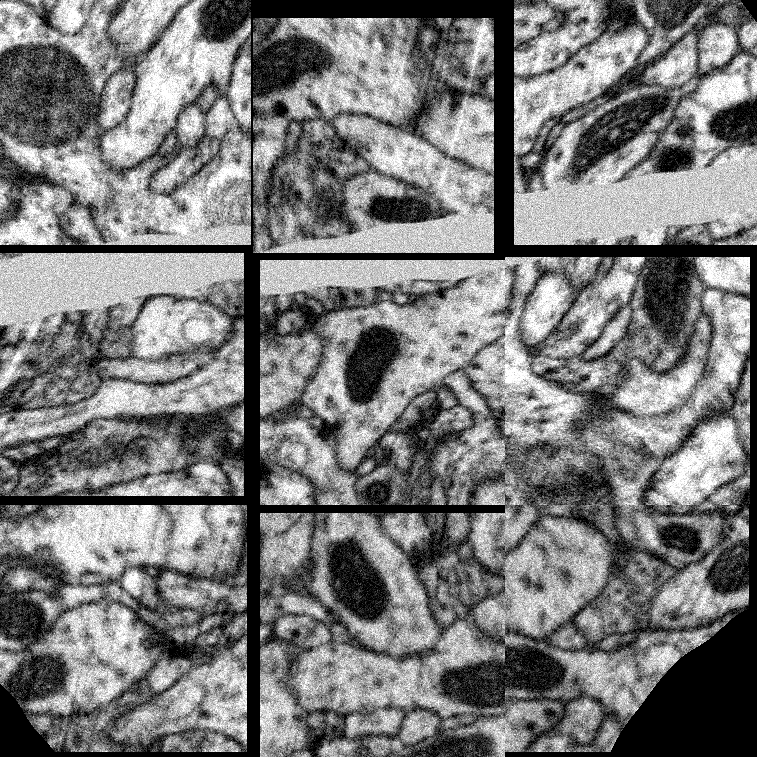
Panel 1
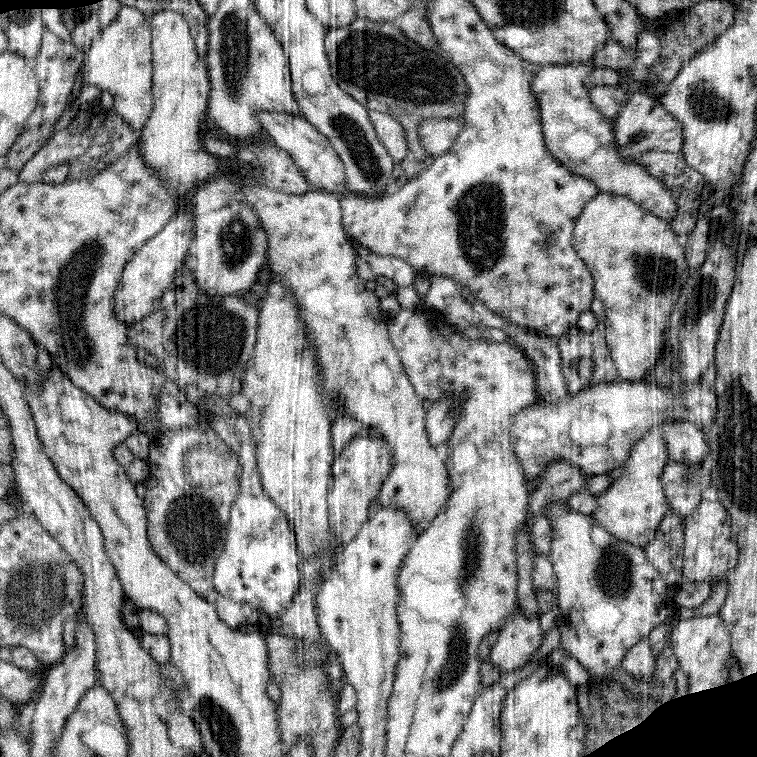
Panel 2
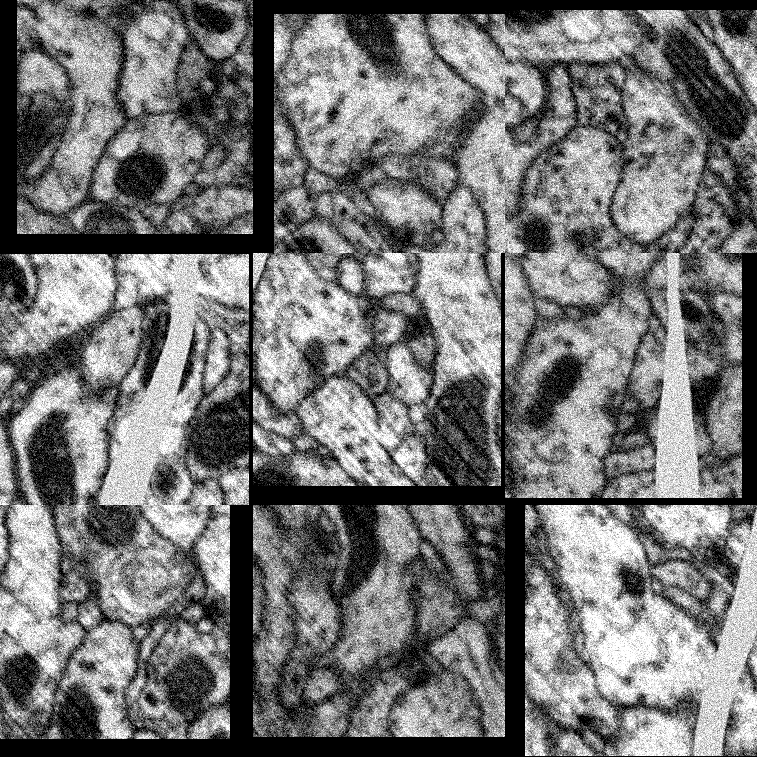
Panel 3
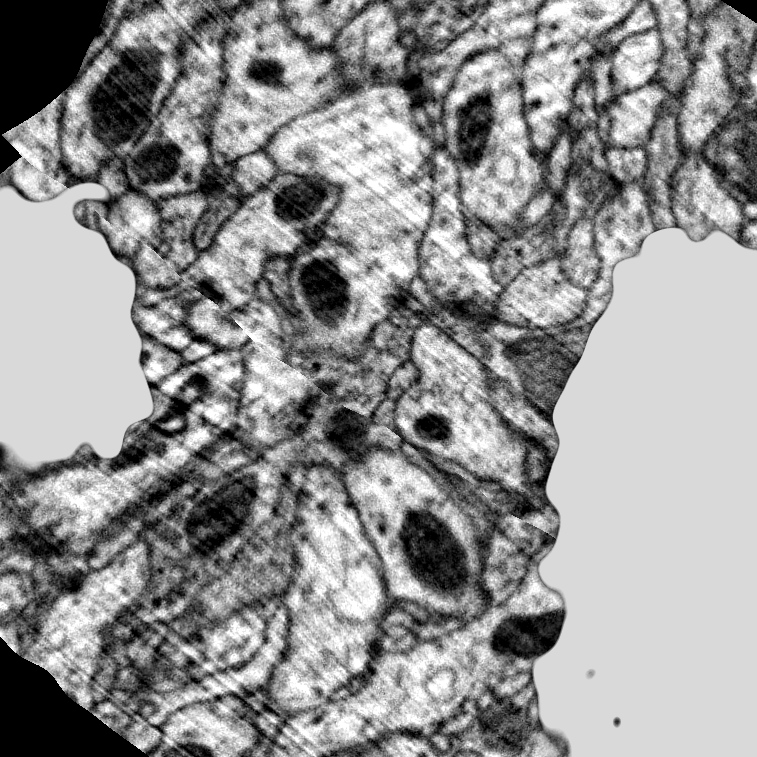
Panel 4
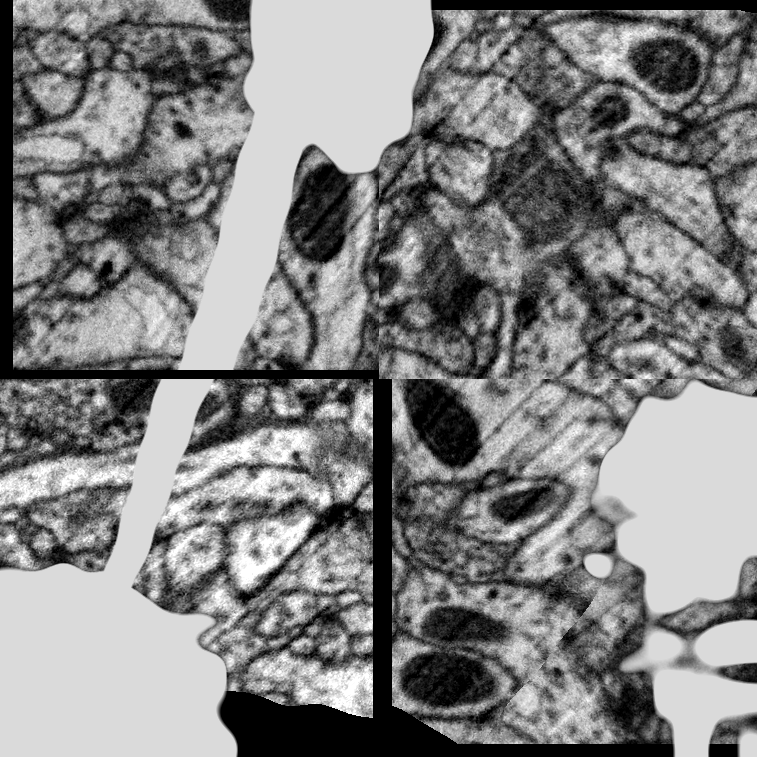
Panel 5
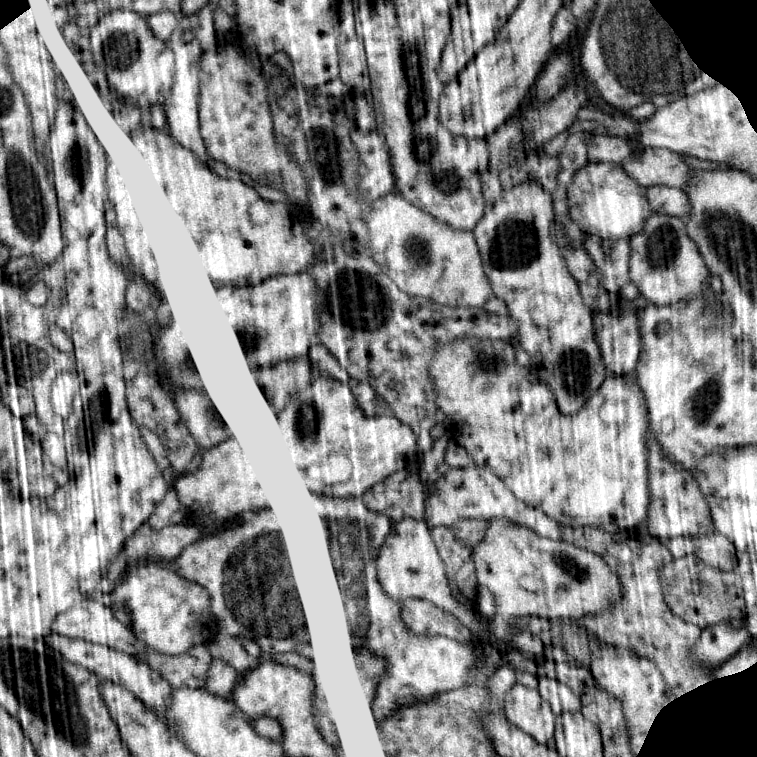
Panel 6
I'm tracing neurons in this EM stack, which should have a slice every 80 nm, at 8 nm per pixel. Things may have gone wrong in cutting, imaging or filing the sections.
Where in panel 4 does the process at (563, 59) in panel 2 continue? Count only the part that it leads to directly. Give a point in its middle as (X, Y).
(710, 217)

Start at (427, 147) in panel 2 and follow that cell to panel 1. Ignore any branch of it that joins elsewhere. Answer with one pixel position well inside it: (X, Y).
(645, 392)

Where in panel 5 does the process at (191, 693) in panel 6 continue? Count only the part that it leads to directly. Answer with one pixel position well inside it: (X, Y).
(665, 62)

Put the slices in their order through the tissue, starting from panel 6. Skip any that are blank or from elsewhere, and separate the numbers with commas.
6, 4, 5, 1, 3, 2

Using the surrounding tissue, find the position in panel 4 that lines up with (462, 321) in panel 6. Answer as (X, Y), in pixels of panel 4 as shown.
(293, 312)

